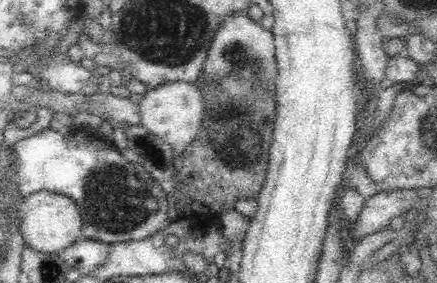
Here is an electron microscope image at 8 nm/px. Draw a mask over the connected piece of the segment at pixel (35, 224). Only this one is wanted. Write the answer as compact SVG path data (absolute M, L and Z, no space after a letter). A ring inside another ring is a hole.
M40 192L21 197L16 211L23 242L32 250L48 254L62 253L82 238L83 222L79 207L63 194Z

